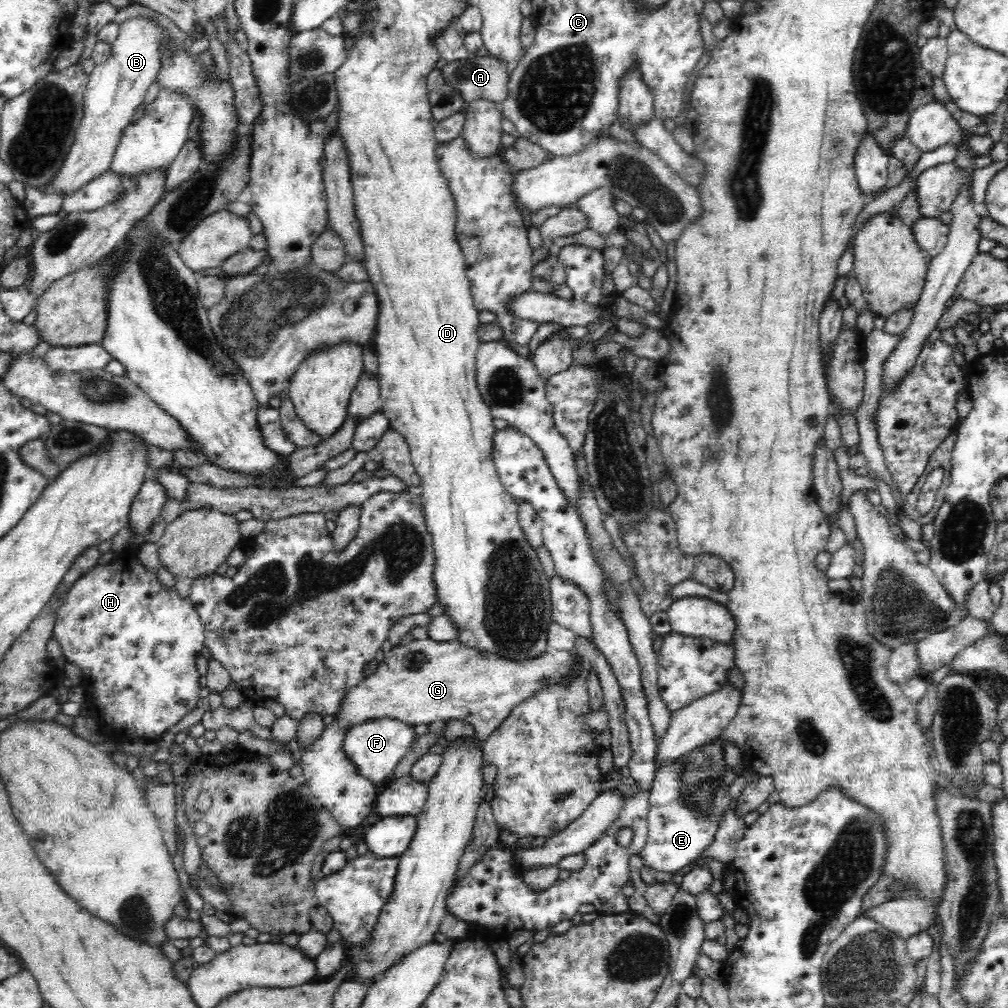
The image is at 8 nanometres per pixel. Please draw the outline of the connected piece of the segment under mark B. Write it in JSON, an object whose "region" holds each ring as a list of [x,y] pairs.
{"region":[[[130,18],[119,27],[120,34],[111,45],[110,57],[106,63],[96,65],[88,75],[83,96],[83,119],[61,169],[45,187],[40,188],[42,193],[70,195],[108,171],[123,130],[132,123],[136,108],[144,102],[150,84],[157,80],[162,48],[166,44],[164,30],[150,18]]]}

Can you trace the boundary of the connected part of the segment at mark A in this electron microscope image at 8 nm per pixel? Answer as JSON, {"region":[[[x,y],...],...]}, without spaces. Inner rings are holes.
{"region":[[[483,52],[463,60],[448,61],[441,74],[466,103],[481,98],[500,105],[508,94],[510,69],[500,59]]]}

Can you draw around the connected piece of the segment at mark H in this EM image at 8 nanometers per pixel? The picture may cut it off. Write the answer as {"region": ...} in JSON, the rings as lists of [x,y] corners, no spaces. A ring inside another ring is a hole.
{"region":[[[129,546],[111,562],[96,565],[79,577],[57,610],[53,637],[59,642],[65,659],[82,669],[79,682],[89,696],[88,702],[94,716],[111,724],[117,731],[118,740],[155,738],[157,742],[164,743],[162,734],[194,710],[196,702],[204,693],[198,685],[201,676],[197,672],[195,659],[198,653],[206,653],[205,636],[202,621],[189,597],[178,596],[174,586],[164,589],[156,574],[150,574],[140,566],[136,555],[136,549],[130,549]],[[159,642],[171,646],[169,657],[163,661],[157,661],[152,655],[154,646]]]}

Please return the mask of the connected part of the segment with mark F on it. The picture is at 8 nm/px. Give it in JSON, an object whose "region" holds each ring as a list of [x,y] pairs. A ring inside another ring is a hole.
{"region":[[[382,717],[349,728],[343,740],[343,749],[356,767],[358,774],[370,779],[375,785],[383,786],[398,762],[410,752],[416,736],[414,727],[406,724],[405,721],[394,720],[393,717]]]}

